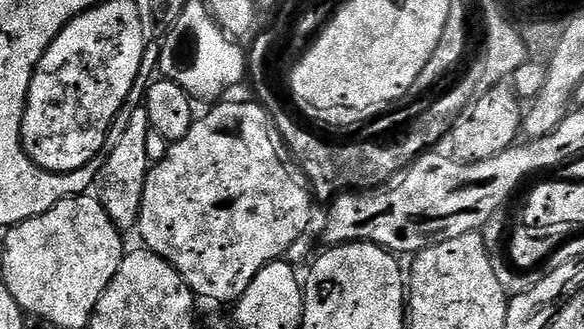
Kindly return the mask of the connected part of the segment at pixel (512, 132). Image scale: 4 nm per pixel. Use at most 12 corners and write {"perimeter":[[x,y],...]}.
{"perimeter":[[509,85],[478,95],[451,132],[452,158],[514,146],[523,103]]}

